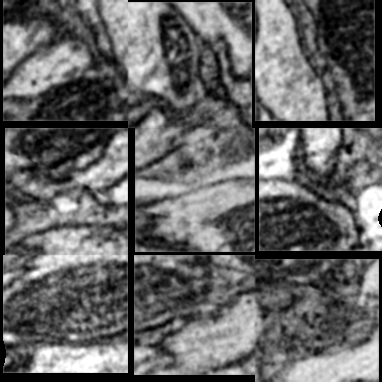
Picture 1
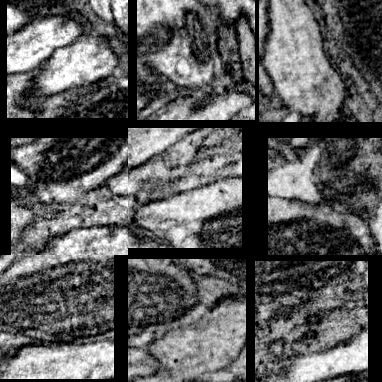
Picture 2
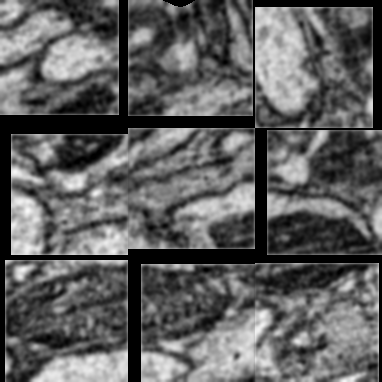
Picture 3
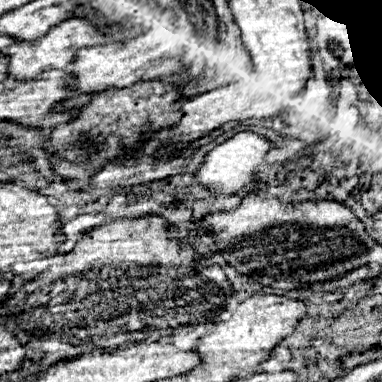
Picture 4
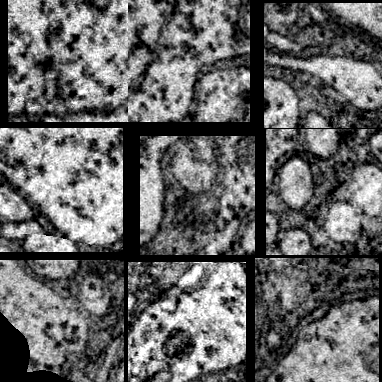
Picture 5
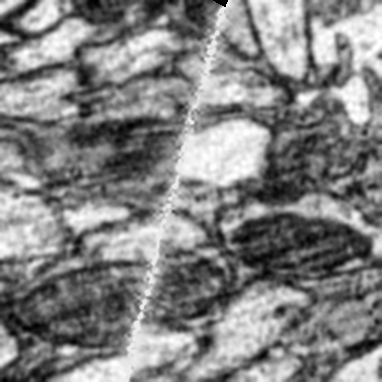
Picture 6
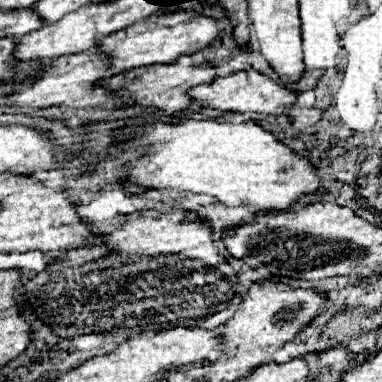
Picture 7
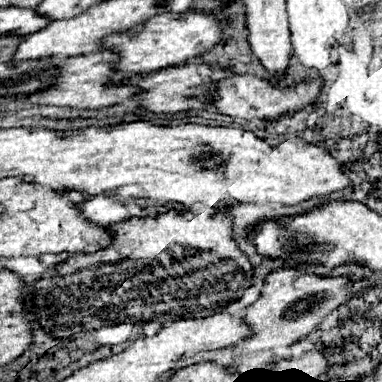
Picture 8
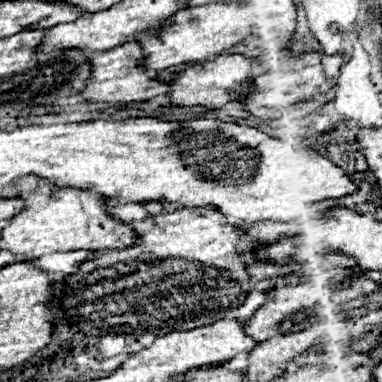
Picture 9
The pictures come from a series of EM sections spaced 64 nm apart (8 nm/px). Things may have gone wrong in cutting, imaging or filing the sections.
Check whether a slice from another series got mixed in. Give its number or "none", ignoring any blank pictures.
5

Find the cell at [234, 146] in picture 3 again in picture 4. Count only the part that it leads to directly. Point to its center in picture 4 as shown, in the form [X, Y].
[230, 165]

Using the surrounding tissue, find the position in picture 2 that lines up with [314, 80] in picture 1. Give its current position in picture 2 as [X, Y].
[336, 86]

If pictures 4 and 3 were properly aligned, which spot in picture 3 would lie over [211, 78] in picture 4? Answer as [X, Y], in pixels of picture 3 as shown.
[201, 63]

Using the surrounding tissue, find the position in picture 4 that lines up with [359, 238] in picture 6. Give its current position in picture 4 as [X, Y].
[364, 249]

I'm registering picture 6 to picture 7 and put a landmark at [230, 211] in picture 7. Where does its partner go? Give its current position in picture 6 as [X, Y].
[232, 204]

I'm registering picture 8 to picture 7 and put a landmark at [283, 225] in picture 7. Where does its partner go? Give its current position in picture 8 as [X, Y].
[293, 218]

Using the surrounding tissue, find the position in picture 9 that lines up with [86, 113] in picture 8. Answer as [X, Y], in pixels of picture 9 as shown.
[98, 113]

